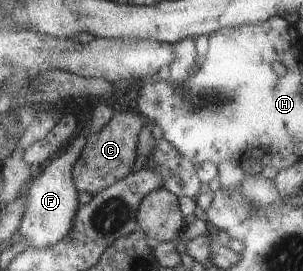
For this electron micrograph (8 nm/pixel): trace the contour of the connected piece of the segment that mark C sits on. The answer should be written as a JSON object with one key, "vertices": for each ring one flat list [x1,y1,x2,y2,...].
{"vertices":[[123,110,117,112,103,129,90,134,85,149,74,167,76,188,91,196,97,196,110,185,129,176,135,167,137,137,147,125,151,125,151,120,148,117,139,112]]}

